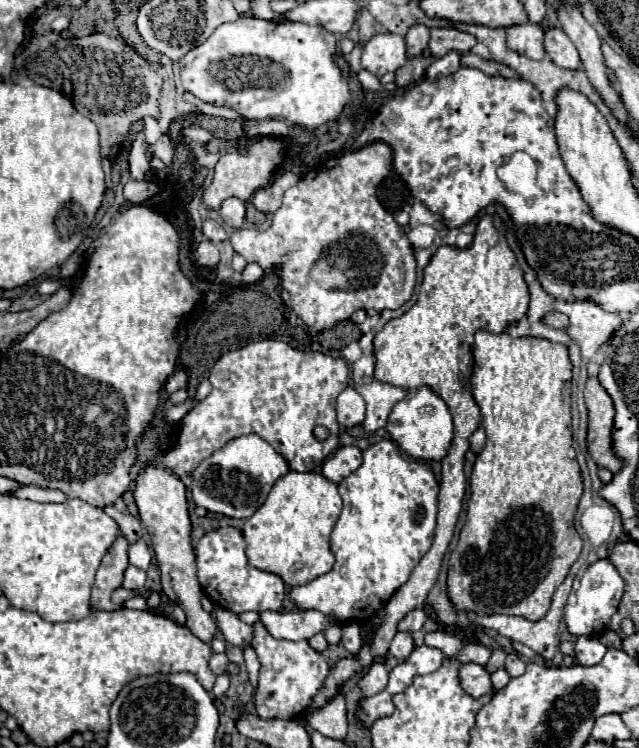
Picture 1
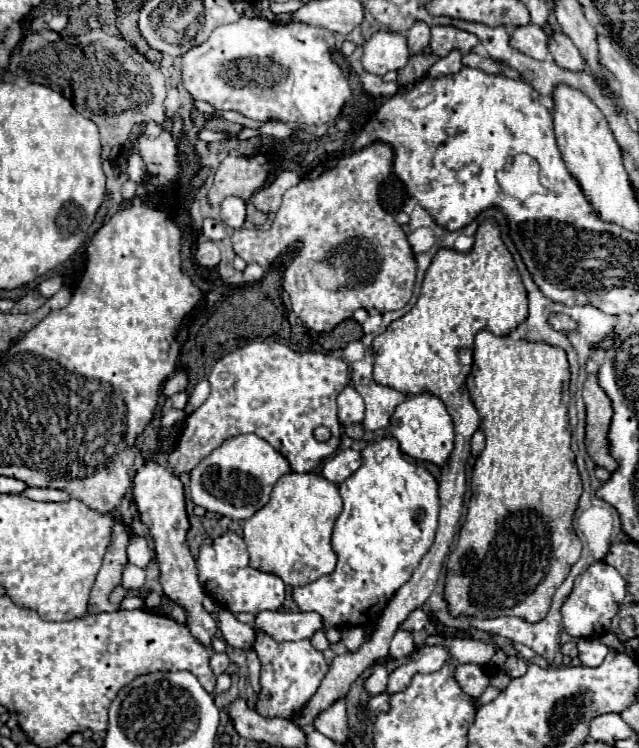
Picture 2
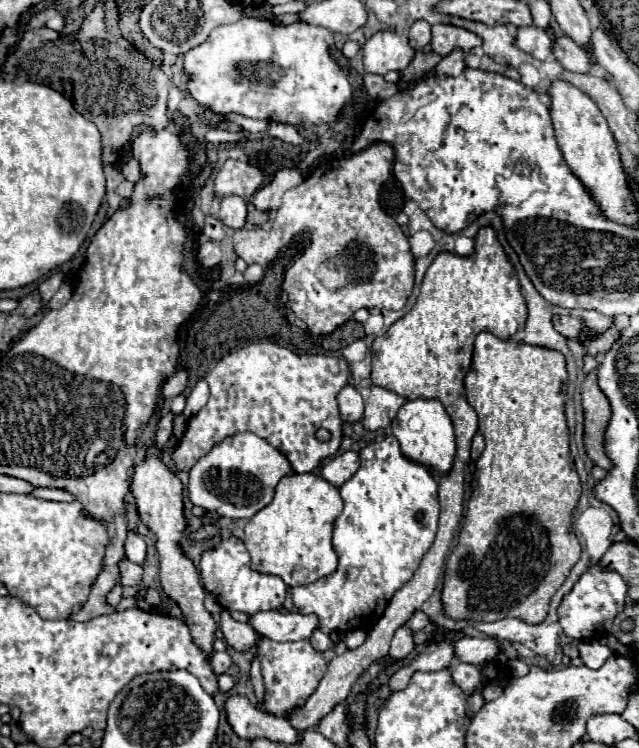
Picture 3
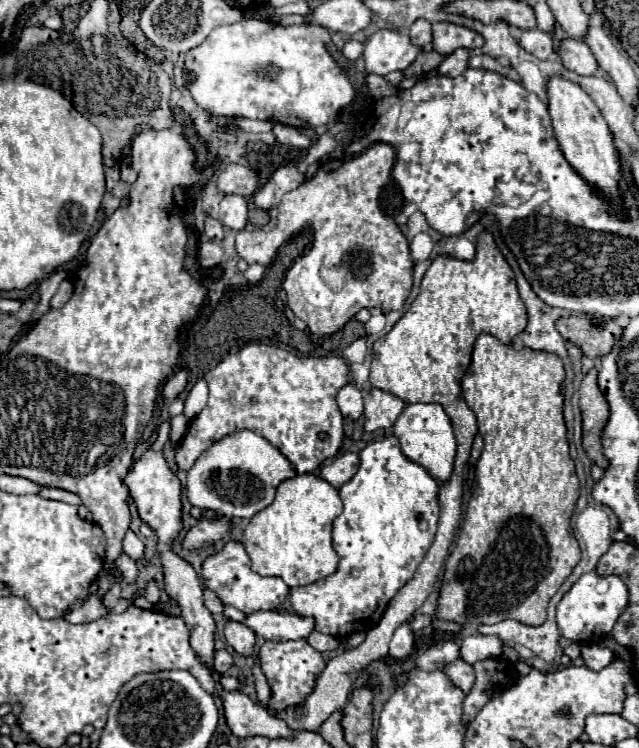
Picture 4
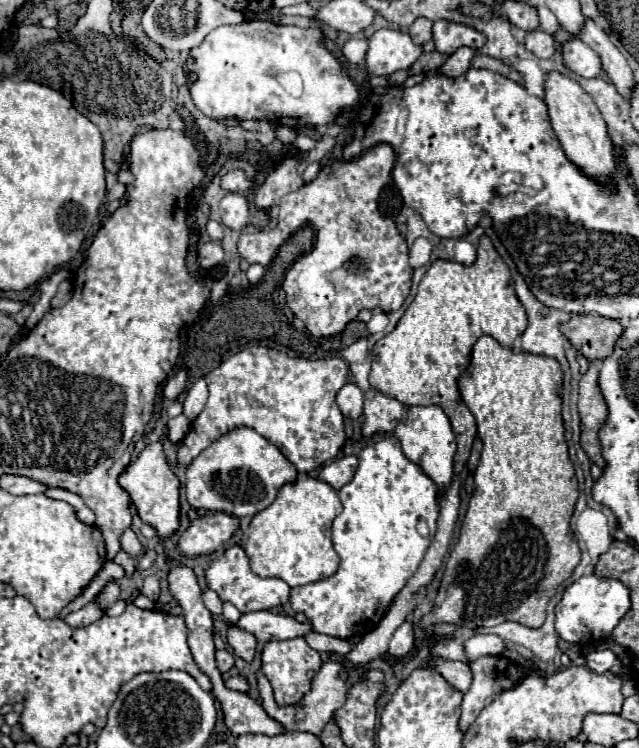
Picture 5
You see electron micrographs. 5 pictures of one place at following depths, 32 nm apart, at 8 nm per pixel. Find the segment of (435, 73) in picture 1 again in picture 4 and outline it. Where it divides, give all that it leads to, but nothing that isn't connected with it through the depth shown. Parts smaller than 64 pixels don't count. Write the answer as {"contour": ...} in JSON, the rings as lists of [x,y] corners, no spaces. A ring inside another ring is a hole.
{"contour":[[[458,48],[456,52],[452,52],[450,56],[444,58],[444,62],[438,66],[438,72],[444,76],[460,76],[466,68],[468,68],[468,60],[470,60],[472,52],[468,48]]]}

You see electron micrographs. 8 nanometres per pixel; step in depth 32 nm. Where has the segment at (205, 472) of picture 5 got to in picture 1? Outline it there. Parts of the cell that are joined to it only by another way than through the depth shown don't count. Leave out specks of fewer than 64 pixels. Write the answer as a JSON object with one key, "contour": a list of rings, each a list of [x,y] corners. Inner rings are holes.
{"contour":[[[256,434],[240,436],[202,460],[192,472],[192,500],[214,514],[250,518],[264,504],[274,482],[288,472],[288,462],[266,440]]]}

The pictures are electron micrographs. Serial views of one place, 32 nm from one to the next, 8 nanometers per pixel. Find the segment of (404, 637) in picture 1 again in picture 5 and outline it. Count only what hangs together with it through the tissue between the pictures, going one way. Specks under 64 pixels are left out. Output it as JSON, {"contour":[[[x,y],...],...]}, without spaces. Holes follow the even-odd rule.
{"contour":[[[406,620],[406,622],[394,632],[394,636],[392,636],[392,640],[390,640],[390,650],[388,650],[388,654],[390,654],[390,656],[396,656],[396,658],[402,658],[402,656],[406,656],[406,654],[412,650],[412,646],[414,646],[412,622]]]}

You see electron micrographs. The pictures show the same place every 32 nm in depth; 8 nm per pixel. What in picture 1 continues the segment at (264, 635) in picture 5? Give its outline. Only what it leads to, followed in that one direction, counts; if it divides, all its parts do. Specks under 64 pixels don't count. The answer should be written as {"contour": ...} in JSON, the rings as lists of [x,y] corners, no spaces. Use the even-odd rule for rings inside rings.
{"contour":[[[262,612],[260,624],[278,640],[308,640],[318,632],[324,632],[328,626],[336,624],[332,618],[322,612]]]}

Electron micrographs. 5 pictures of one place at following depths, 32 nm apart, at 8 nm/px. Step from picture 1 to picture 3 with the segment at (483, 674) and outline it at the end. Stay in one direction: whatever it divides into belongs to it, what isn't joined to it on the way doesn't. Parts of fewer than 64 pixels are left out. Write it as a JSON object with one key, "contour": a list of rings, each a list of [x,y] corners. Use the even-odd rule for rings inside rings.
{"contour":[[[454,662],[450,666],[452,680],[462,688],[464,694],[472,694],[480,686],[480,674],[474,664],[464,664],[464,662]]]}

